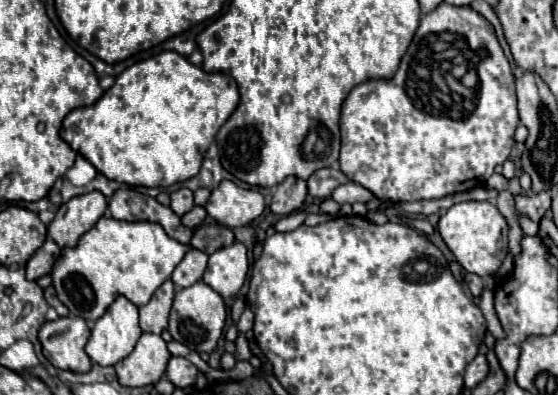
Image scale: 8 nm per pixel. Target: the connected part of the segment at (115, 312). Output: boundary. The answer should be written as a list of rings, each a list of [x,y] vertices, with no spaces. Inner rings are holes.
[[[118,296],[102,318],[96,320],[86,354],[100,366],[114,366],[124,360],[136,346],[142,330],[138,326],[138,306]]]

